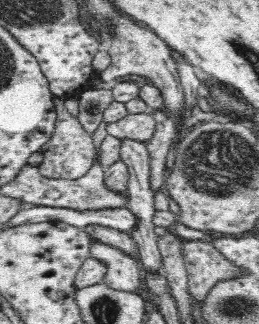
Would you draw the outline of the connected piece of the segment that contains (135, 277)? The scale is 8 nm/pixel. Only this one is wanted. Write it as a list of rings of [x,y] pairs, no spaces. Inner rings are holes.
[[[92,239],[89,257],[105,263],[105,276],[101,283],[117,291],[134,291],[141,284],[141,264],[137,258],[125,254],[116,246]]]

